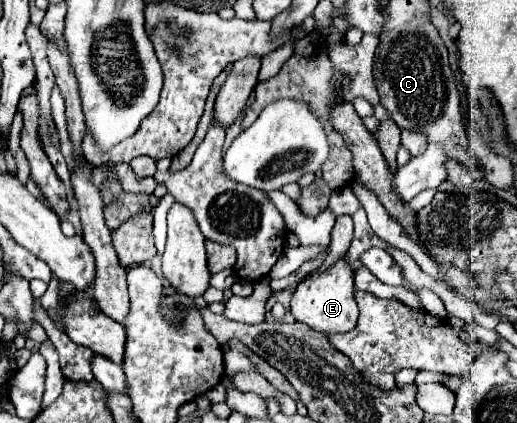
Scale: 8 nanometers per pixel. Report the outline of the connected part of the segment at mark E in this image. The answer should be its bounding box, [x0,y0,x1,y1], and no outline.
[290,258,358,334]

